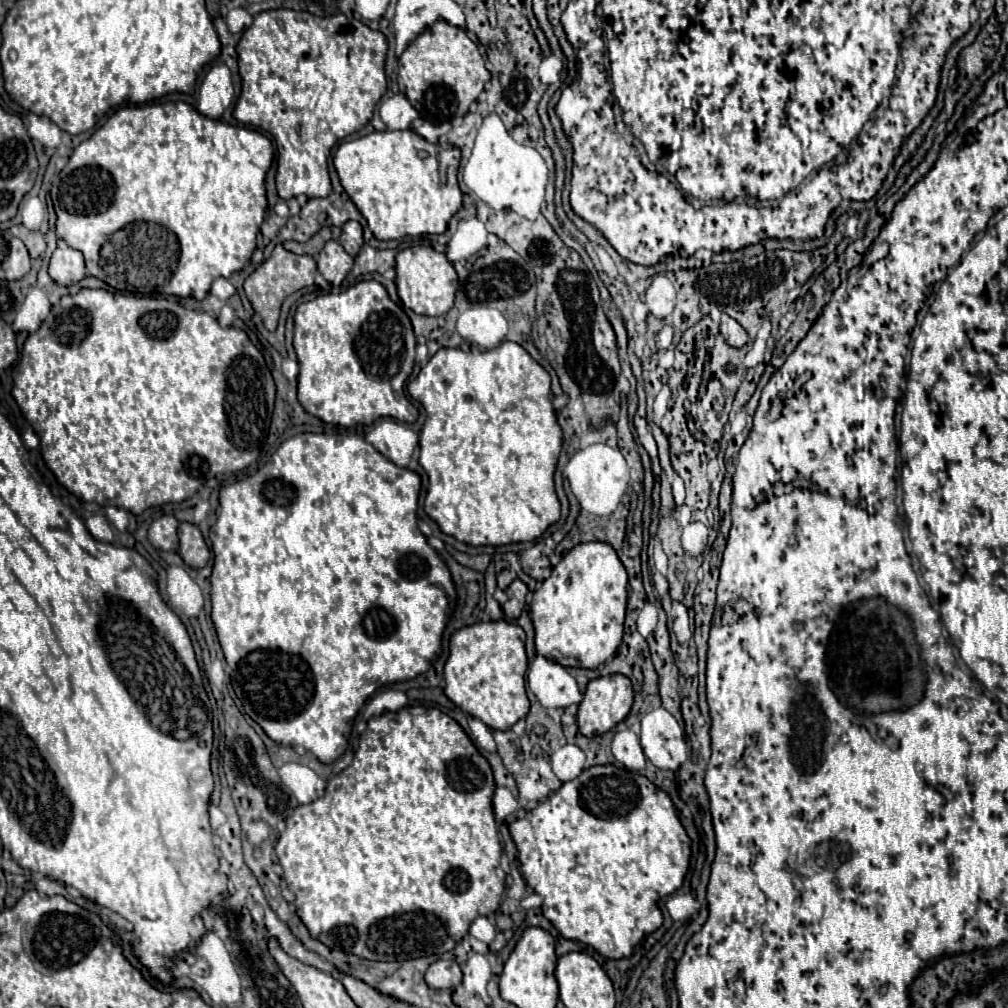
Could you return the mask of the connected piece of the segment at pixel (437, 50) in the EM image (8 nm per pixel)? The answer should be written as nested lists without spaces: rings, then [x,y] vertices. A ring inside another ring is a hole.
[[[443,20],[435,22],[407,46],[399,58],[397,70],[399,90],[409,98],[421,118],[431,124],[447,124],[455,116],[465,116],[489,78],[489,70],[485,68],[477,44],[463,28],[451,26]]]

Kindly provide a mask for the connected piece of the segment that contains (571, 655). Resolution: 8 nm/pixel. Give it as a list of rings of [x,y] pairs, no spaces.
[[[603,542],[577,544],[567,552],[561,562],[553,568],[551,576],[533,592],[531,600],[531,622],[535,628],[535,648],[537,654],[551,658],[563,666],[597,668],[607,658],[611,658],[623,638],[623,620],[627,606],[627,572],[617,558],[615,550]]]

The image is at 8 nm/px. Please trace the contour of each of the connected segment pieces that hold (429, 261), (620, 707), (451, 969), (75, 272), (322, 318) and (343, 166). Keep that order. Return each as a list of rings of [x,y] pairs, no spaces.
[[[417,245],[405,248],[397,254],[397,264],[395,264],[395,284],[397,284],[397,294],[401,302],[411,308],[415,314],[423,316],[441,316],[451,310],[453,298],[457,292],[457,272],[451,266],[451,262],[445,258],[445,254],[435,252],[431,245]]]
[[[623,674],[601,676],[587,684],[577,712],[577,726],[583,736],[601,736],[619,724],[631,710],[633,688]]]
[[[437,960],[429,966],[429,970],[425,974],[427,986],[437,988],[437,990],[457,986],[457,984],[461,984],[461,978],[463,978],[461,966],[453,960]]]
[[[59,244],[57,250],[51,256],[49,262],[49,276],[61,284],[61,286],[71,286],[77,284],[79,280],[85,278],[85,262],[83,254],[79,250],[69,248],[67,244]]]
[[[363,280],[357,282],[355,286],[351,286],[347,292],[341,294],[325,294],[325,296],[317,296],[311,302],[299,304],[297,312],[295,312],[295,338],[293,338],[293,346],[299,358],[299,402],[305,408],[305,412],[313,414],[315,418],[329,422],[329,424],[339,424],[339,426],[355,426],[355,424],[365,424],[371,426],[373,422],[381,420],[381,418],[393,418],[405,424],[411,424],[417,420],[417,408],[409,402],[409,398],[405,396],[405,382],[413,370],[415,364],[415,336],[413,336],[413,326],[411,320],[407,318],[407,314],[403,312],[401,306],[397,306],[389,296],[387,290],[375,282],[375,280]]]
[[[385,130],[343,142],[333,156],[333,166],[341,186],[365,216],[373,236],[379,240],[395,240],[403,236],[443,234],[447,230],[451,216],[463,204],[459,186],[450,185],[457,179],[450,180],[447,169],[460,160],[459,148],[443,149],[429,144],[417,138],[413,130]]]

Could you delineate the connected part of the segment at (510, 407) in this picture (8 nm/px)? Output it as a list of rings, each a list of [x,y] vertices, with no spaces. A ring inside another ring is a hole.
[[[503,342],[487,352],[463,352],[441,348],[419,376],[409,382],[407,392],[421,402],[427,420],[419,434],[419,464],[429,476],[425,512],[439,528],[471,546],[503,546],[531,542],[559,520],[561,506],[553,486],[553,474],[563,444],[561,426],[551,406],[551,378],[525,348]]]

